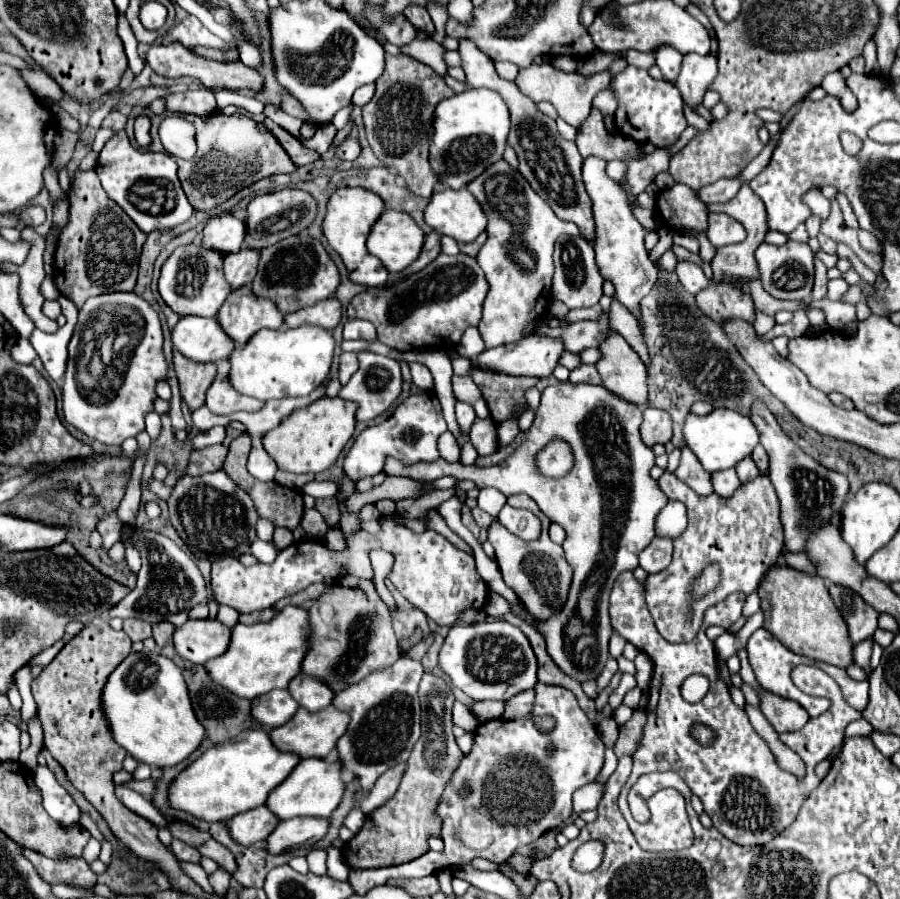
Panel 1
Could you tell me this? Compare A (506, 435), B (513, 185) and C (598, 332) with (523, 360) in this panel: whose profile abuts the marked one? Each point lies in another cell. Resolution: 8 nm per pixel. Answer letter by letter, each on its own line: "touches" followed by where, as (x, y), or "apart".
A: apart
B: touches (504, 344)
C: touches (553, 338)

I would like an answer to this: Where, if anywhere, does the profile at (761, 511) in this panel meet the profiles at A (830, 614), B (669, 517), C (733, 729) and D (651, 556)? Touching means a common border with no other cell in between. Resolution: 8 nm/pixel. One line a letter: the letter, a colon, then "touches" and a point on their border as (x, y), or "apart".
A: touches (765, 574)
B: touches (687, 514)
C: touches (701, 620)
D: touches (669, 562)

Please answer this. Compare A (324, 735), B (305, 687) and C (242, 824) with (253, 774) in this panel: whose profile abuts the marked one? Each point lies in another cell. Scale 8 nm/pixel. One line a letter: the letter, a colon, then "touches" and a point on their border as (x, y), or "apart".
A: touches (279, 748)
B: apart
C: touches (246, 811)

